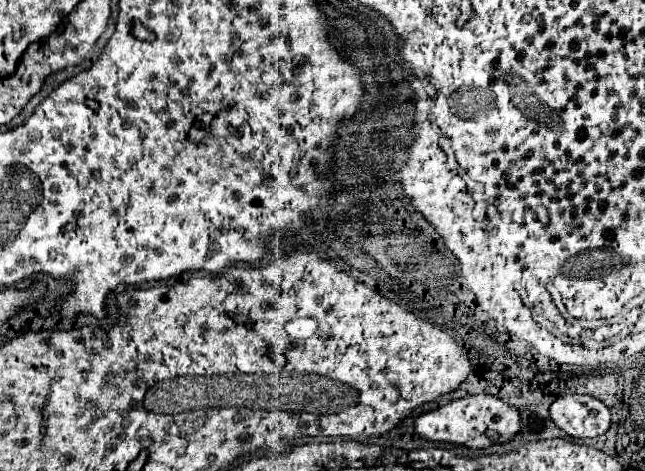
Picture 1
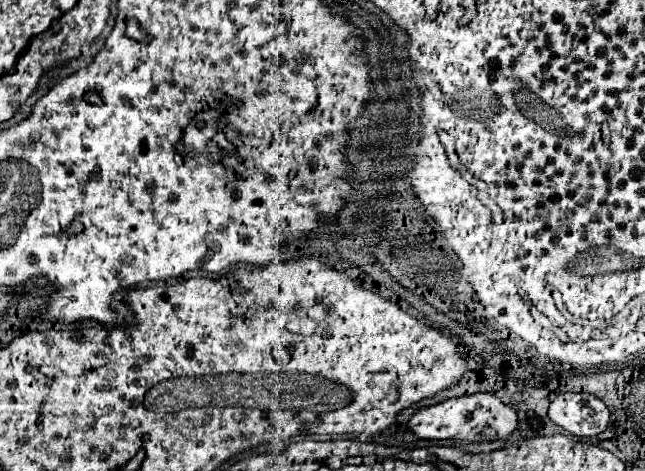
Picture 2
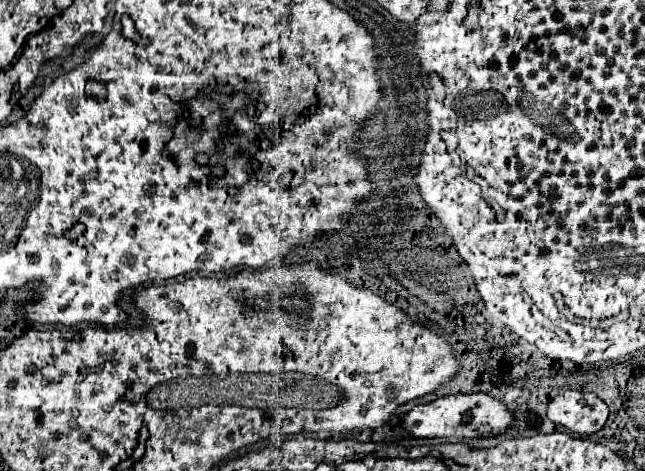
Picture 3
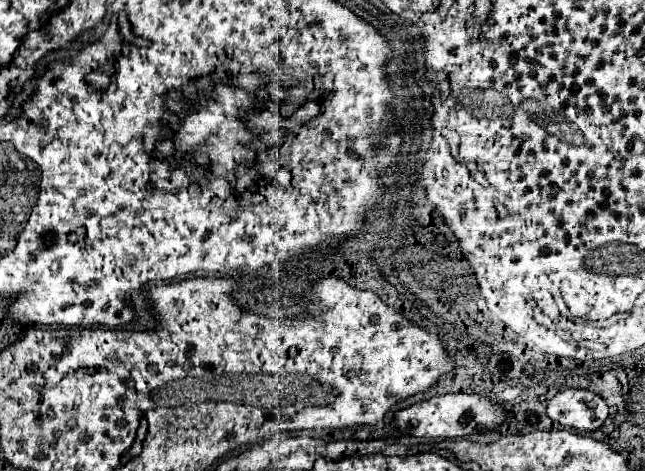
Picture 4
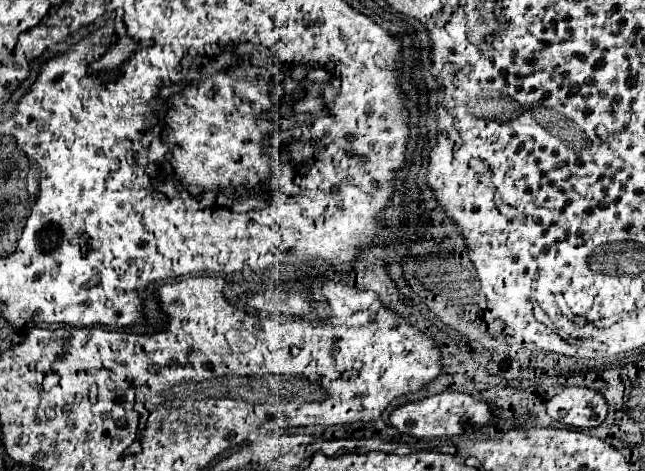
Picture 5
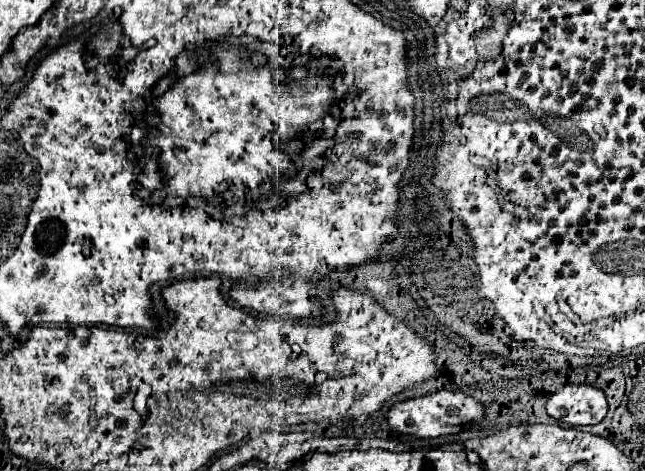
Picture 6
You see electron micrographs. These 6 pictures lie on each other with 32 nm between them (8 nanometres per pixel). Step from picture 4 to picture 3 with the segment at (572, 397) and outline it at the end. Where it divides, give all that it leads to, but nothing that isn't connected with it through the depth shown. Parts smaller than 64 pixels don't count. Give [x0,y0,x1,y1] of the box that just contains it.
[548,390,608,434]

